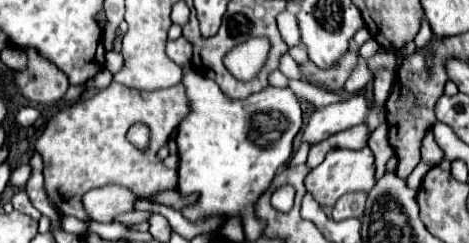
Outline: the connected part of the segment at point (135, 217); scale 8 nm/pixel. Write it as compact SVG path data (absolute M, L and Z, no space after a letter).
M129 212L129 214L121 214L121 216L113 218L113 222L117 222L117 224L125 224L125 226L131 226L131 224L145 222L145 218L149 218L149 212Z

